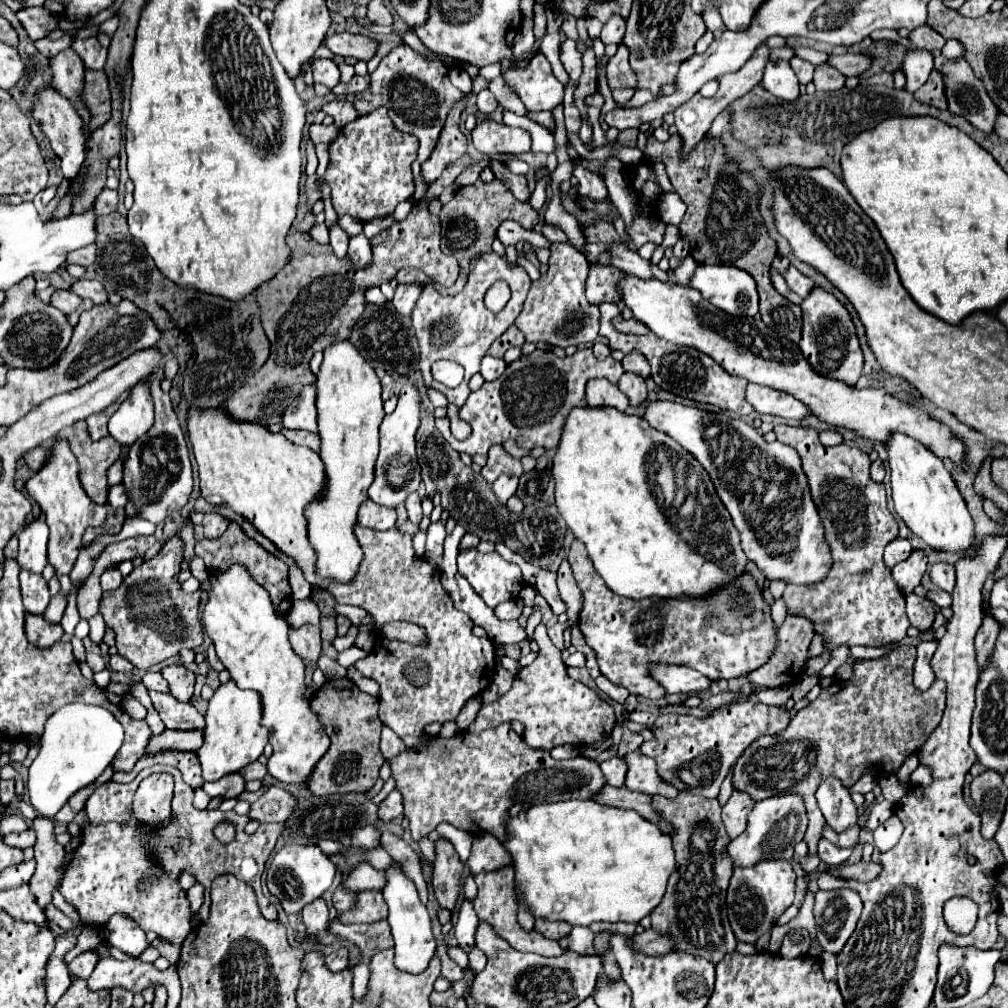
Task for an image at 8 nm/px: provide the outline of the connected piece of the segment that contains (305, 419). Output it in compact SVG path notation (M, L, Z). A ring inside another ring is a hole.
M307 385L293 407L283 415L283 427L287 429L305 429L319 433L317 429L317 411L315 411L315 385Z

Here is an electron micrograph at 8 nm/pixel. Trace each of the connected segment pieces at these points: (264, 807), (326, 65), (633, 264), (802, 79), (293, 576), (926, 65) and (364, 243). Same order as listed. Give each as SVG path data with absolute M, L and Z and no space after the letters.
M271 787L255 803L251 803L247 817L259 823L281 823L295 811L295 805L295 797L285 789Z
M317 59L313 63L313 77L317 83L335 87L339 83L339 67L331 59Z
M623 243L613 245L611 259L613 259L613 267L625 271L627 275L633 275L633 277L639 277L639 279L653 279L651 261L641 259L639 253L629 251Z
M793 57L793 59L791 59L791 67L793 67L795 75L799 77L799 83L801 83L801 85L807 85L807 83L813 79L815 67L813 67L811 63L807 63L807 61L799 59L799 57Z
M291 565L288 572L288 581L292 590L293 600L303 600L311 596L311 585L305 581L301 569L297 565Z
M907 51L903 59L903 73L905 73L905 91L915 93L933 71L933 55L929 51Z
M363 233L353 235L349 241L349 253L347 255L351 255L351 261L355 261L357 265L367 265L371 261L369 239Z

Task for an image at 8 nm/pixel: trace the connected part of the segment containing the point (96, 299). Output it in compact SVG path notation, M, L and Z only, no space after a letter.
M87 279L75 281L71 285L71 291L75 295L79 295L81 299L91 299L95 305L107 303L107 293L105 293L105 289L103 289L103 285L99 281L87 281Z

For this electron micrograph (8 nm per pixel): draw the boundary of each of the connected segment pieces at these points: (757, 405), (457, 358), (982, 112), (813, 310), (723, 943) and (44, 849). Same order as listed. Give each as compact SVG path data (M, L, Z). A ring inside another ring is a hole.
M757 383L747 385L747 401L753 405L757 413L769 413L785 419L795 419L795 421L801 421L807 415L811 415L809 409L801 401L797 401L793 395L767 389Z
M493 251L483 253L481 257L471 261L469 279L467 279L463 291L459 291L455 295L443 295L433 285L425 285L425 289L423 289L415 309L411 313L411 319L413 319L413 327L415 327L415 333L419 339L419 347L421 347L419 367L421 367L421 373L423 373L427 387L441 391L449 399L449 403L461 407L467 401L467 395L471 393L469 391L471 375L479 371L481 359L487 355L487 349L491 347L491 343L497 337L501 337L501 333L505 333L513 325L517 315L521 313L521 307L523 307L523 301L527 297L529 287L531 287L531 279L529 279L527 271L519 265L511 265L505 257L501 257ZM495 281L507 281L511 287L511 299L507 301L507 305L499 313L491 313L483 303L487 289ZM439 359L451 359L451 361L465 367L465 379L459 387L447 389L445 385L441 385L439 381L433 379L431 365L433 365L433 361L439 361Z
M939 55L939 57L935 57L935 69L945 77L945 97L947 97L947 103L949 103L949 111L955 113L955 115L965 117L977 129L981 129L985 133L993 133L993 123L995 123L995 117L997 117L999 109L989 99L983 83L975 77L969 63L963 57L947 59L947 57Z
M815 285L809 297L803 299L801 309L803 309L803 331L801 331L799 347L805 353L805 359L823 377L831 377L845 381L847 385L855 385L863 369L863 353L859 347L855 323L847 307L833 293Z
M679 793L675 799L655 795L653 805L661 811L665 821L677 829L673 835L677 869L669 879L661 905L651 913L653 929L671 933L677 941L677 951L705 957L717 965L727 953L733 953L737 945L725 905L733 861L729 861L729 855L725 853L725 845L729 845L731 839L721 821L721 805L717 799L697 797L691 793Z
M37 817L33 821L33 829L39 835L39 839L35 843L37 869L35 869L35 875L33 875L29 885L37 897L37 903L41 907L45 907L53 899L53 889L57 887L57 883L63 877L61 865L65 859L65 849L63 849L63 845L59 845L55 841L53 823L49 819Z

